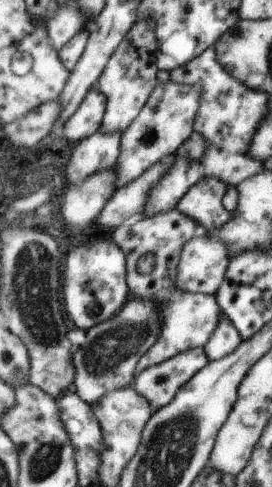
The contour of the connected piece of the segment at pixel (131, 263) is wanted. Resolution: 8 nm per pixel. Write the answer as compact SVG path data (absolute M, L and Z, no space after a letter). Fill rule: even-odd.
M169 210L163 214L153 214L153 216L145 216L139 222L131 224L131 226L119 226L117 230L109 232L109 240L115 242L119 246L119 250L125 256L125 270L127 270L127 288L129 288L129 296L139 298L139 300L149 300L155 294L173 288L175 276L177 276L177 262L181 258L181 250L183 246L195 236L195 232L199 232L199 224L193 218L183 216L179 210ZM143 254L153 254L153 268L149 274L139 274L135 270L137 258L141 258Z

